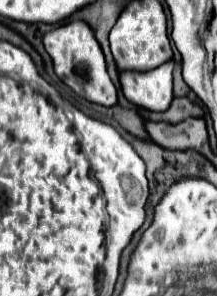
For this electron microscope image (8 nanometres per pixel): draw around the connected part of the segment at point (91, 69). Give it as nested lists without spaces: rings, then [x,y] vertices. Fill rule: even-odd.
[[[71,21],[71,23],[65,23],[65,25],[49,31],[43,37],[43,43],[45,43],[47,53],[53,59],[57,77],[63,83],[67,83],[77,95],[81,95],[83,99],[87,99],[91,103],[99,103],[99,105],[107,105],[107,107],[117,103],[117,89],[115,89],[113,81],[109,79],[103,51],[95,39],[93,29],[85,21]]]

